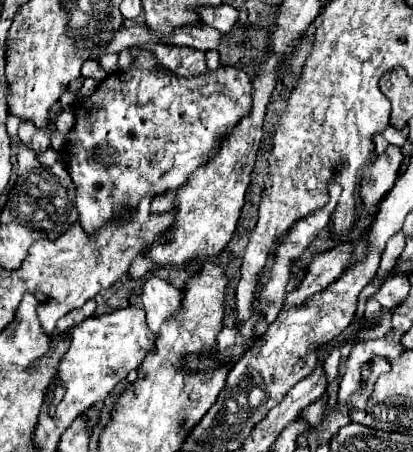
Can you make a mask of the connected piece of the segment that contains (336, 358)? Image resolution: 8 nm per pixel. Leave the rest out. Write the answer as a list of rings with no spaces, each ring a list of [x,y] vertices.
[[[343,345],[335,348],[326,358],[324,362],[324,368],[327,373],[327,379],[328,379],[328,386],[331,384],[331,382],[336,378],[338,375],[338,369],[340,365],[340,359],[341,359],[341,348]]]

